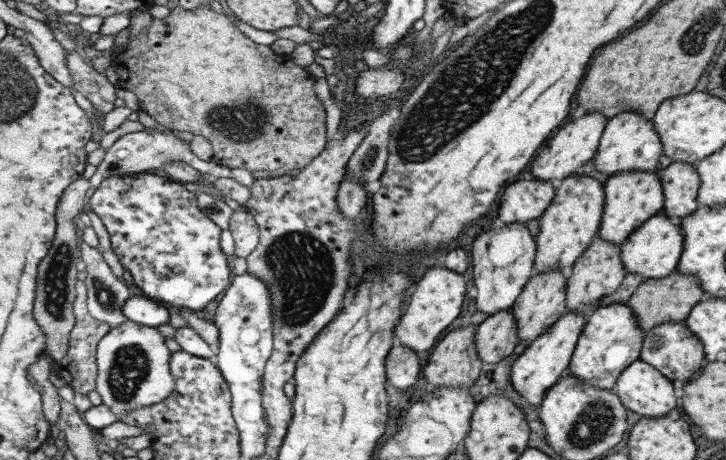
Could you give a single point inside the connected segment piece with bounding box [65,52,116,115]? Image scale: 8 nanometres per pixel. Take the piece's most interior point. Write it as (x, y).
(93, 86)

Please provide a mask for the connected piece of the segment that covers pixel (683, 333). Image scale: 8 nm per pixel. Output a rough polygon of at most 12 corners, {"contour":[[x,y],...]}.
{"contour":[[684,321],[644,333],[639,359],[690,380],[704,358]]}

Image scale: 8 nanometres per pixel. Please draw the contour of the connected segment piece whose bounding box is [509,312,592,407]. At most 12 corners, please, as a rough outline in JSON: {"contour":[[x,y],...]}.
{"contour":[[566,312],[513,361],[531,406],[566,372],[586,318]]}

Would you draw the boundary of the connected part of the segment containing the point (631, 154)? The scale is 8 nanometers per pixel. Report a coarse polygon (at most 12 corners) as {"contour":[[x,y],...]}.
{"contour":[[622,111],[605,120],[592,159],[611,177],[663,164],[652,120]]}

